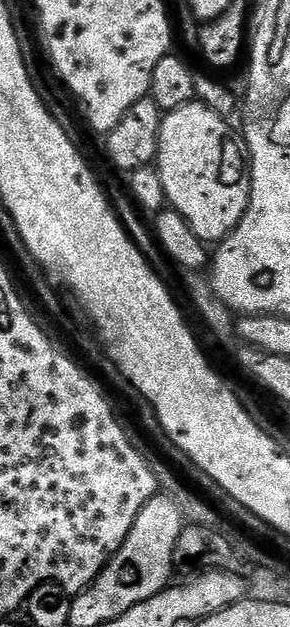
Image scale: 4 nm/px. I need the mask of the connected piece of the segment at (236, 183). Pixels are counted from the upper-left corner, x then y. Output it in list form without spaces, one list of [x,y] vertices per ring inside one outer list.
[[[198,100],[187,102],[181,108],[164,113],[159,133],[157,169],[170,209],[177,211],[193,228],[202,242],[218,244],[235,229],[245,216],[251,199],[251,172],[249,158],[241,145],[238,133],[231,131],[232,123]]]

